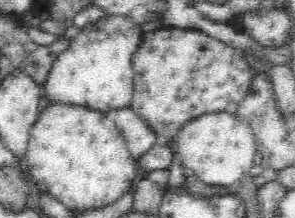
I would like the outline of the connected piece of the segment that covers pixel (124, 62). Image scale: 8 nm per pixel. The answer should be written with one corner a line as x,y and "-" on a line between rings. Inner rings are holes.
103,16
81,28
71,45
56,57
41,83
48,105
74,105
100,111
122,109
133,97
132,55
142,35
140,25
133,25
125,16

